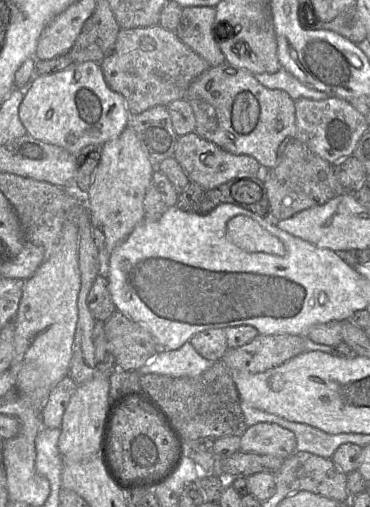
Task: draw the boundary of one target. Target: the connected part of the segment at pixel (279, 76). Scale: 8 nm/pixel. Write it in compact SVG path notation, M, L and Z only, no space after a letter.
M280 69L273 74L261 73L253 75L262 85L269 89L280 89L286 91L294 101L299 99L320 101L331 97L325 92L308 88L284 69Z

